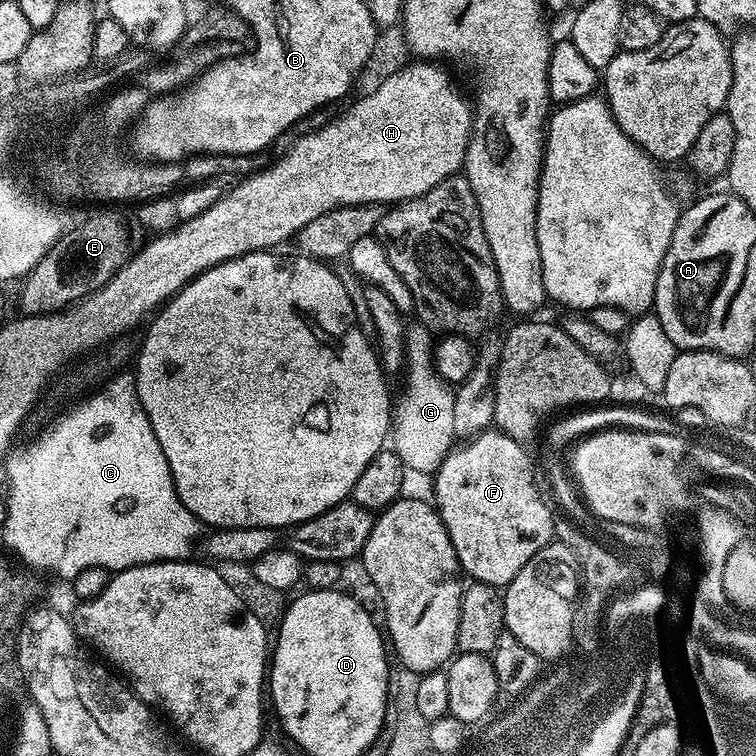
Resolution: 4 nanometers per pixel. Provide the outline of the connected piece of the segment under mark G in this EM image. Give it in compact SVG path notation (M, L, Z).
M414 324L414 327L411 325L407 329L405 372L404 390L400 396L398 394L393 407L390 446L402 460L405 469L430 476L440 468L456 440L454 436L454 400L453 389L447 381L442 379L435 368L433 335L421 324Z

